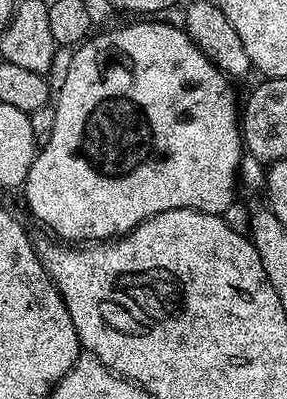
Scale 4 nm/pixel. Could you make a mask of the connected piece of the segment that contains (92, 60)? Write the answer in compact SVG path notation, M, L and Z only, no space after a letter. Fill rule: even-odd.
M156 18L141 20L144 20L141 24L128 24L125 28L112 28L101 36L93 35L73 51L77 52L73 54L68 73L60 84L60 104L58 115L54 118L54 134L50 134L50 142L37 151L30 166L30 174L22 185L24 200L33 218L45 224L54 235L61 236L56 237L61 241L107 242L124 236L143 220L149 220L166 210L189 208L219 216L227 213L227 208L232 204L232 191L236 188L236 180L238 184L238 169L246 152L242 139L242 116L238 111L238 100L236 104L236 92L232 89L233 81L209 62L206 54L202 54L200 47L188 37L183 27L159 24Z

